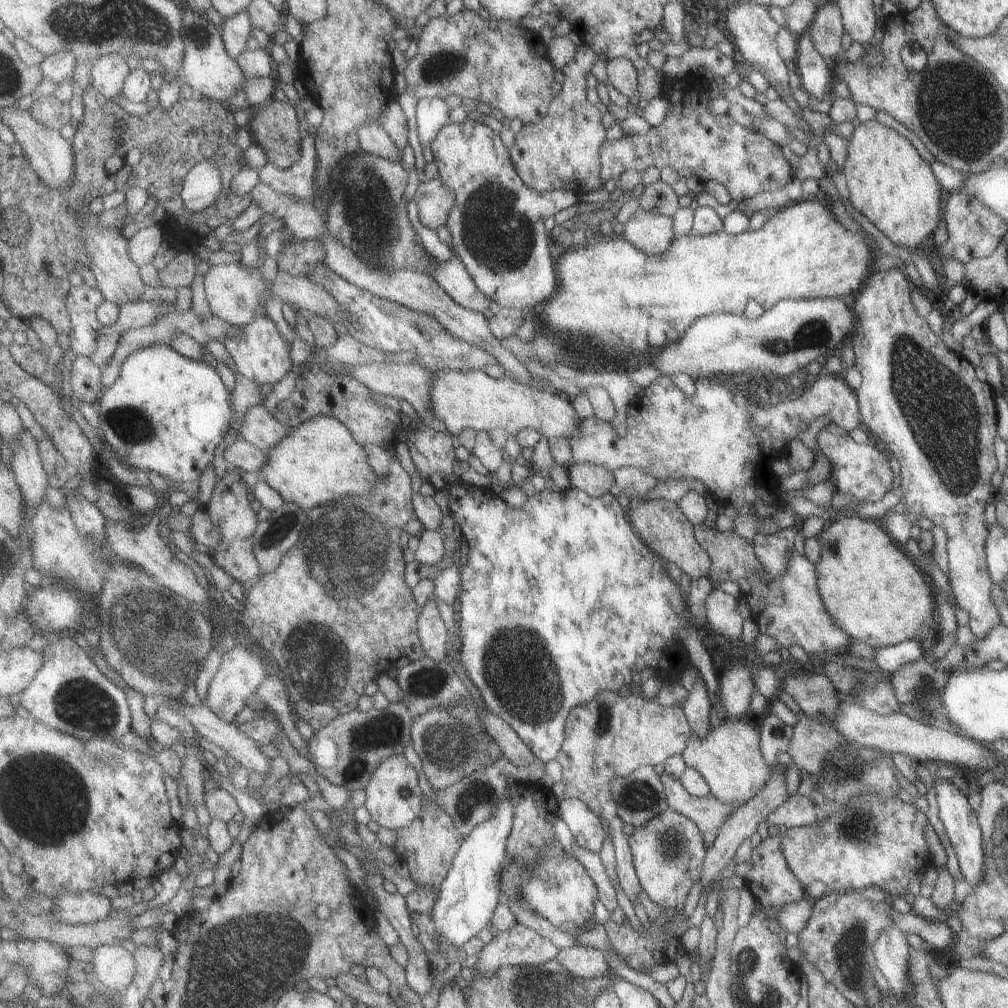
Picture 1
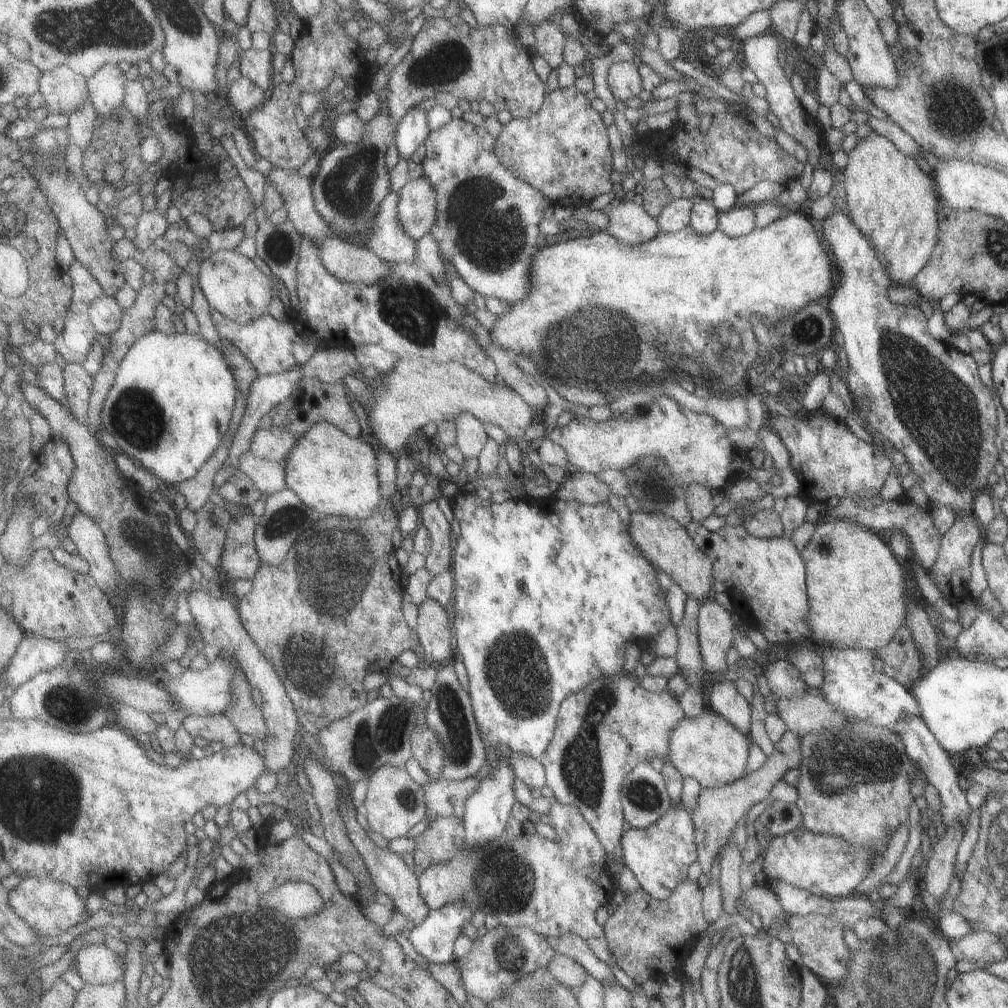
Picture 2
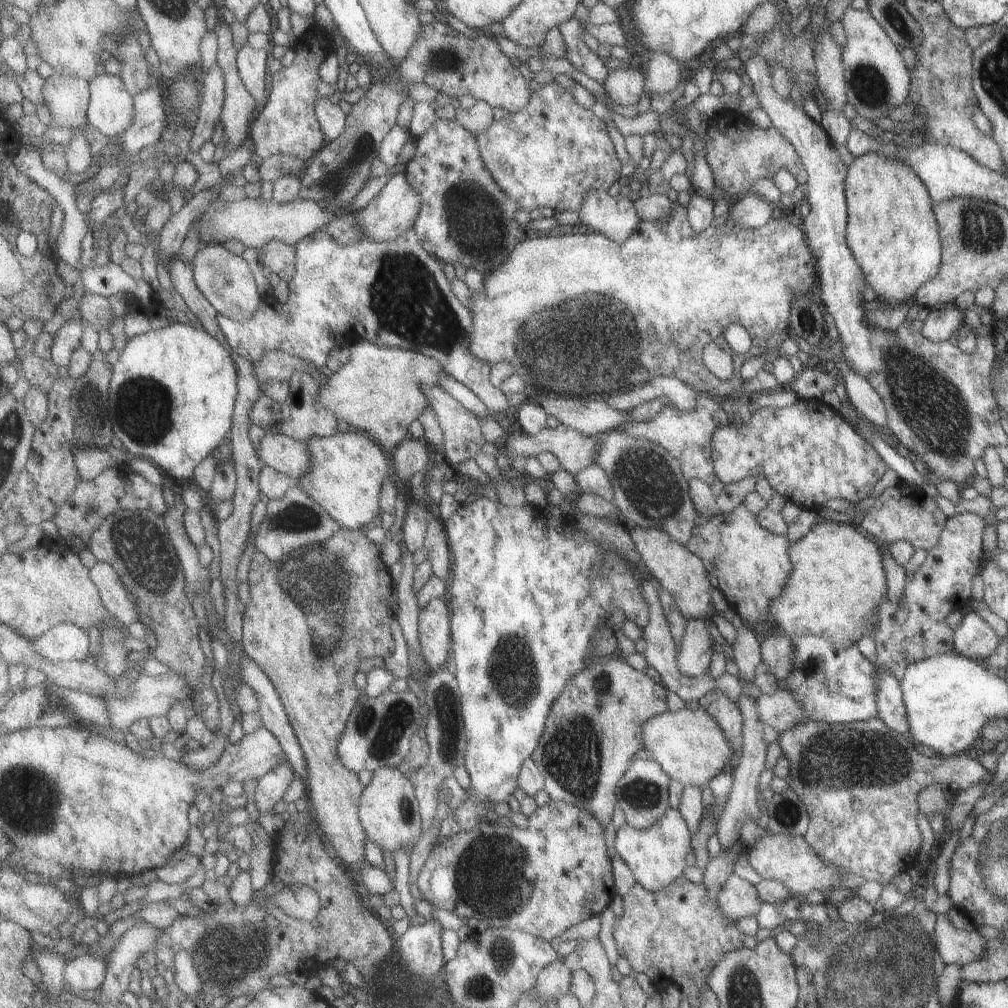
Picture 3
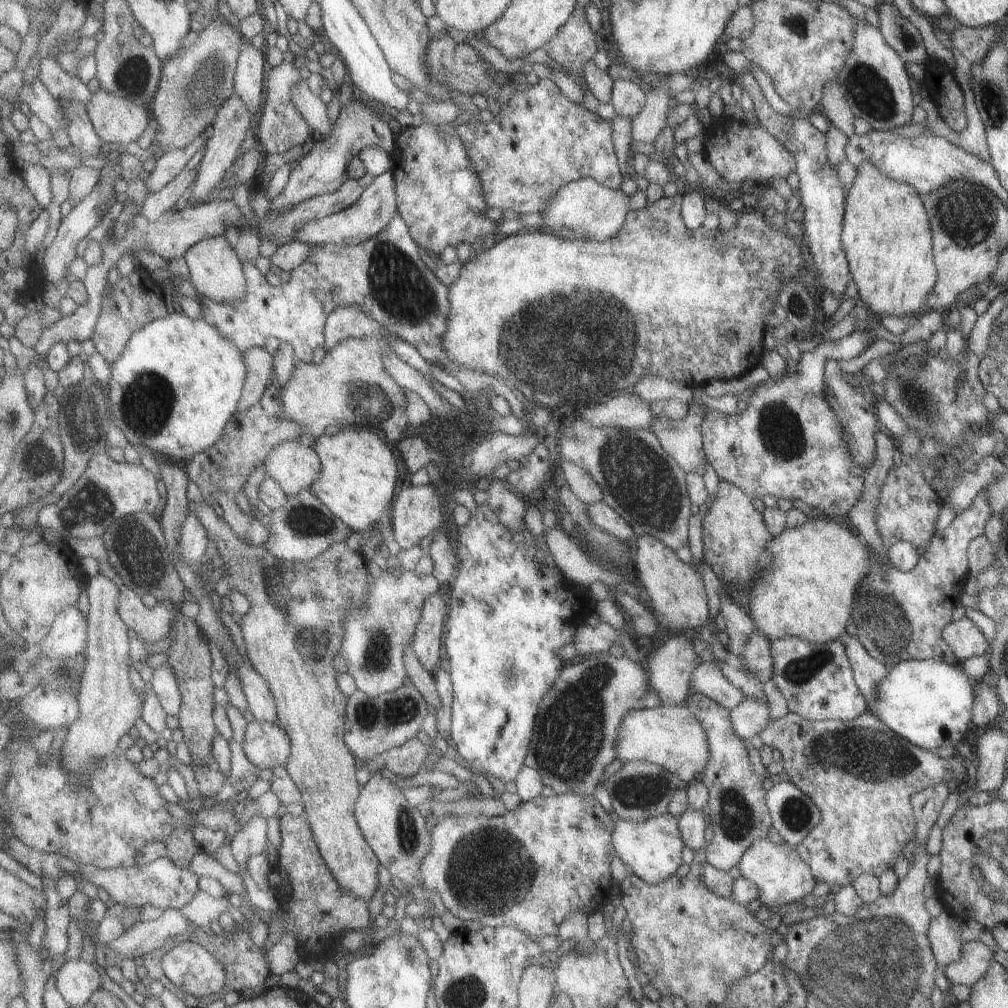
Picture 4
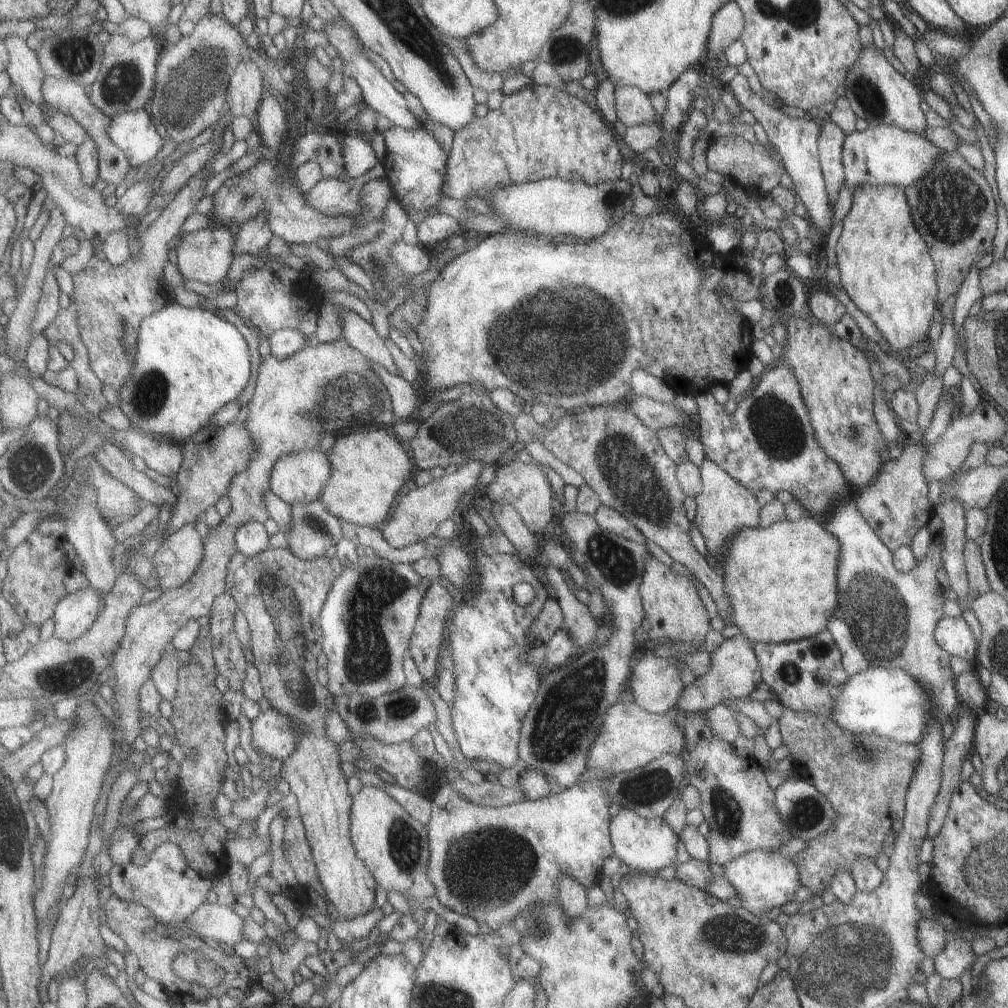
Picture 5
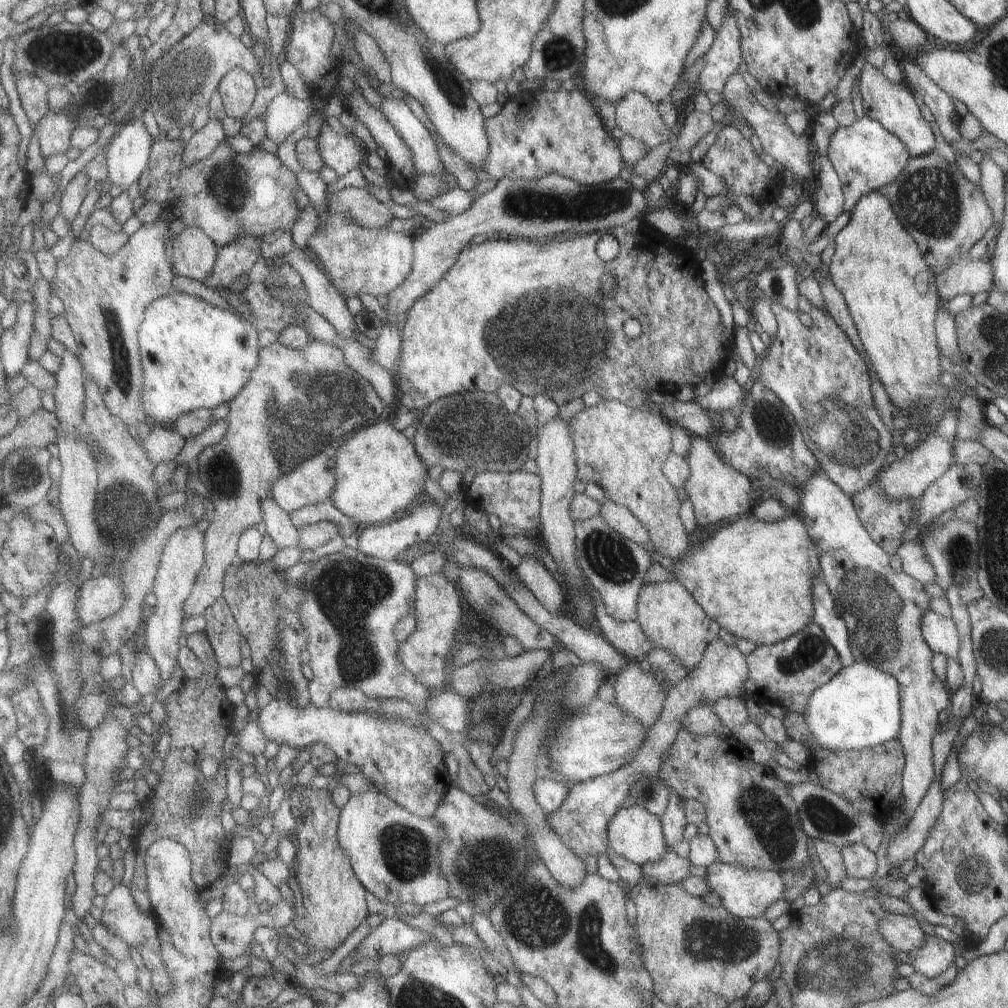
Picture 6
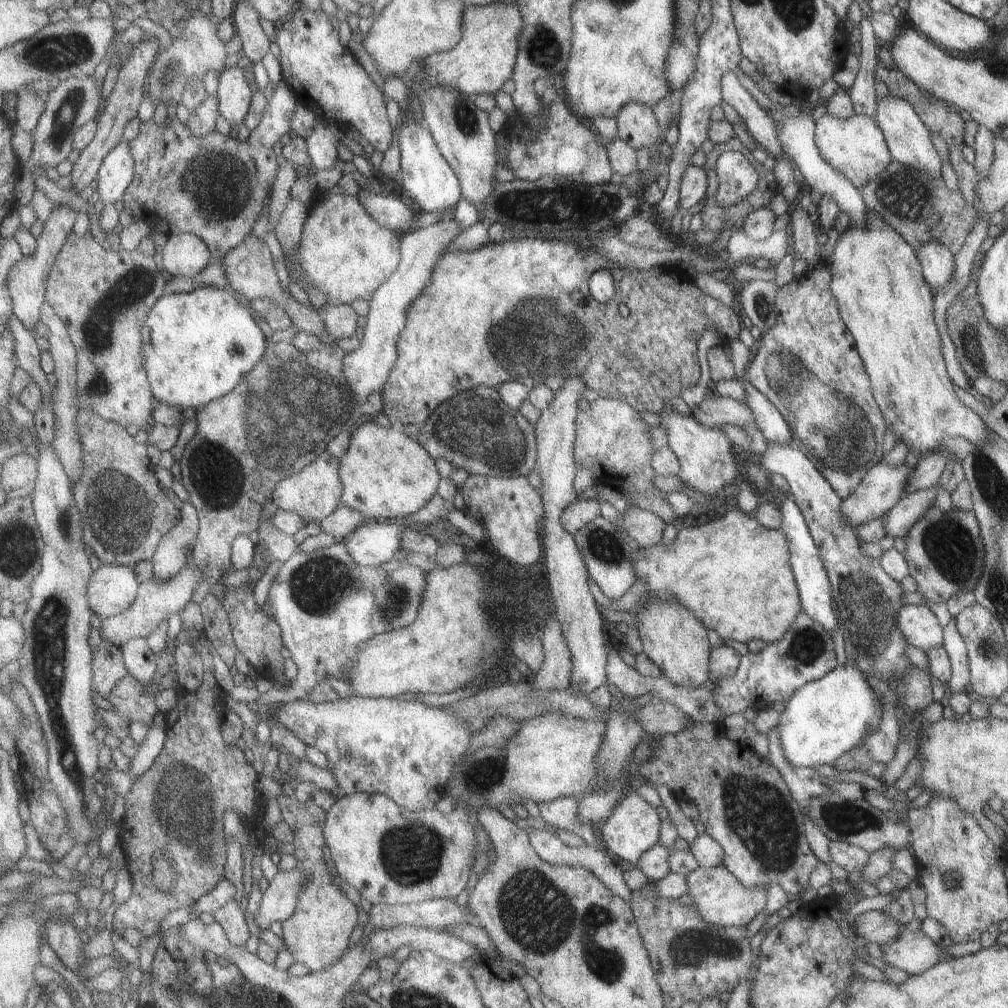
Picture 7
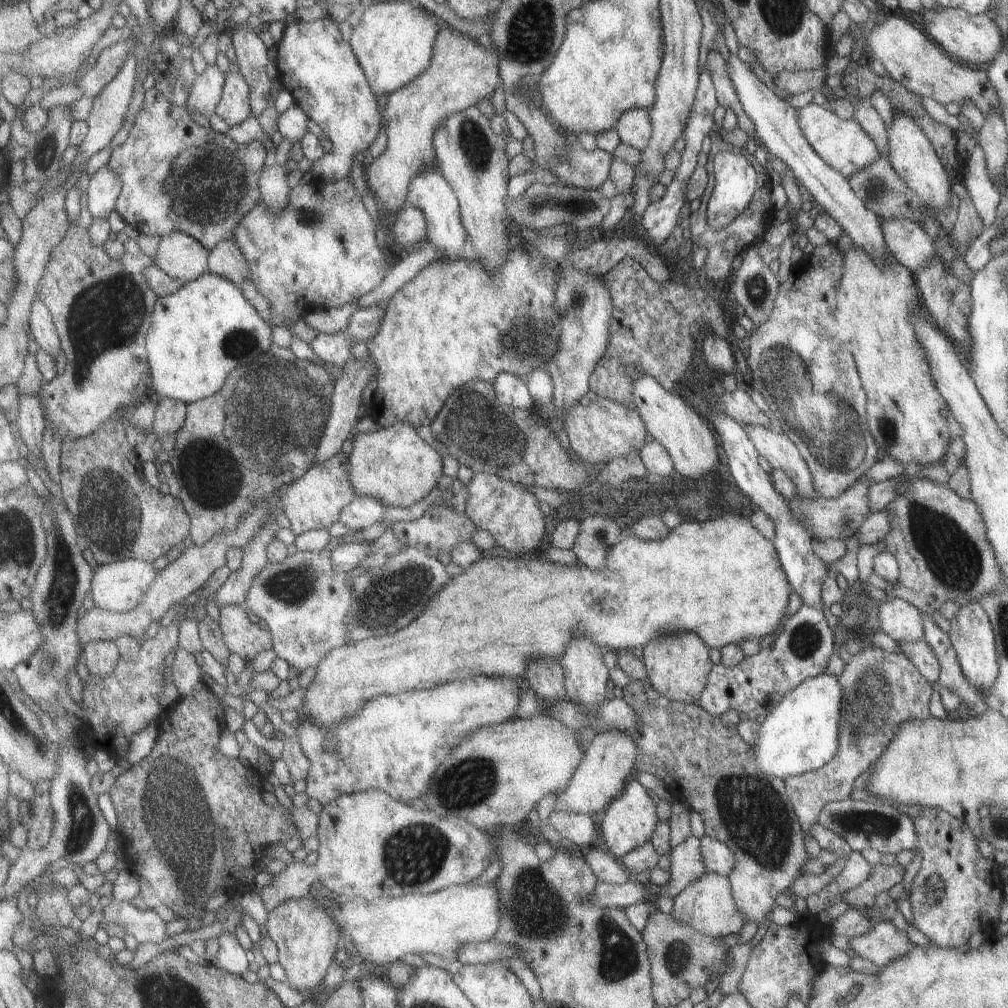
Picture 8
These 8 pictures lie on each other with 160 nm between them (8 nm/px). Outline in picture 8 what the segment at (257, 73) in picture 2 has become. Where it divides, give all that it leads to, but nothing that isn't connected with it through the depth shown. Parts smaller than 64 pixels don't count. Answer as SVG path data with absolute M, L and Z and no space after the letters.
M240 71L226 75L216 114L231 127L242 123L253 115L250 106L250 84Z

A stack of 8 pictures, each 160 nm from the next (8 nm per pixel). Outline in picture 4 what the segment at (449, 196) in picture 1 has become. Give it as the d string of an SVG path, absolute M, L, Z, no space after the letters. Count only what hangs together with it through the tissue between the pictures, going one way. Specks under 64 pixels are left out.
M391 170L376 177L365 188L358 203L326 218L309 220L305 226L295 232L293 240L307 243L313 247L331 243L337 245L357 245L365 242L365 240L369 240L369 238L373 238L373 236L377 236L379 232L382 232L389 226L393 216L398 214L398 194L396 193L397 183L395 180L398 175Z

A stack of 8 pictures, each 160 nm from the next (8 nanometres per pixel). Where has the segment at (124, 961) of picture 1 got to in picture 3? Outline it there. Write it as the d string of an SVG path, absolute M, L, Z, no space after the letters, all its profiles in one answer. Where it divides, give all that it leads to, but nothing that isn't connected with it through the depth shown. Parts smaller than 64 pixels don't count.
M79 956L67 964L64 981L69 990L77 993L98 989L106 980L107 964L97 956Z

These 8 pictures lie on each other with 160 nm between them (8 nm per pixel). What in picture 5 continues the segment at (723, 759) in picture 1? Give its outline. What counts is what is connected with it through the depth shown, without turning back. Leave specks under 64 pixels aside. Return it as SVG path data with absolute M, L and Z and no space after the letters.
M620 702L607 708L602 731L587 754L587 770L609 771L614 776L643 767L667 753L681 755L684 747L685 734L675 726L674 718L669 712L661 715L649 713L634 703Z

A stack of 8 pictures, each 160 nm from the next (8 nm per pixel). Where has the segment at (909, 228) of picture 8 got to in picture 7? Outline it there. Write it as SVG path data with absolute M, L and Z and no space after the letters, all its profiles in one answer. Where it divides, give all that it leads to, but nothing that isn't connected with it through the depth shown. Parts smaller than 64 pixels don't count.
M929 240L917 248L912 248L925 283L935 290L951 280L953 274L953 255L939 242Z

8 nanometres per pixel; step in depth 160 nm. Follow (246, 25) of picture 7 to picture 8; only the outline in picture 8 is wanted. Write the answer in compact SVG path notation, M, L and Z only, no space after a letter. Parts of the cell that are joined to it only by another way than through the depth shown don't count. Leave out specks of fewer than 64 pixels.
M234 26L232 39L240 73L250 84L250 106L253 116L261 116L271 102L271 81L274 74L269 61L269 47L259 38L257 31L248 26Z

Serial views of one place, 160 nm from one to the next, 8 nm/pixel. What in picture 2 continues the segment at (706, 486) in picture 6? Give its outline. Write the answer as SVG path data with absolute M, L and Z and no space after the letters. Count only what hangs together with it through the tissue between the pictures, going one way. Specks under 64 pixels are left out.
M691 520L684 528L710 560L712 582L726 586L732 609L747 626L756 629L769 643L791 644L792 640L808 640L809 627L805 617L808 611L805 565L800 554L785 536L760 539L751 536L743 527L727 523L714 532L707 532Z

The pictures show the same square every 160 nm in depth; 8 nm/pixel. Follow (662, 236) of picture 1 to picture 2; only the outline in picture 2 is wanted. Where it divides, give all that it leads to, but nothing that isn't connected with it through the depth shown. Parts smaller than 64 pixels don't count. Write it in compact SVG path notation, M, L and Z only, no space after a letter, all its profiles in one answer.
M636 200L618 205L610 203L602 212L608 216L607 232L630 245L646 243L661 230L657 221Z

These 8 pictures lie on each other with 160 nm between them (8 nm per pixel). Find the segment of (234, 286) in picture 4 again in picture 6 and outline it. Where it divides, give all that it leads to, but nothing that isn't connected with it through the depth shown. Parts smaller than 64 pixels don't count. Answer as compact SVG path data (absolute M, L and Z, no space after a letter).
M186 227L170 246L169 257L176 275L205 282L218 263L218 245L201 228Z

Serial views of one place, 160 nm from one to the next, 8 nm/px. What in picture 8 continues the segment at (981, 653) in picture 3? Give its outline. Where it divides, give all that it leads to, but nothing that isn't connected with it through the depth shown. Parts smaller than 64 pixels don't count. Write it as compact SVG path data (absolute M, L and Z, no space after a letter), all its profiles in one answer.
M897 597L879 601L876 617L880 631L896 642L918 641L923 636L922 611Z

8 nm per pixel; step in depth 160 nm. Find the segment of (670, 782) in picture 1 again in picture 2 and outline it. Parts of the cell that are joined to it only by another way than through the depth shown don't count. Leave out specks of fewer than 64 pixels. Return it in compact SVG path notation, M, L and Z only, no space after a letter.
M785 731L781 738L774 744L773 753L765 759L765 762L748 772L745 776L734 780L732 783L701 789L698 792L697 803L688 810L690 819L694 820L695 840L697 841L698 859L696 860L704 874L709 873L710 864L719 852L719 848L728 842L737 821L745 815L753 804L767 798L771 787L782 778L787 770L798 768L801 760L800 740L796 732Z

